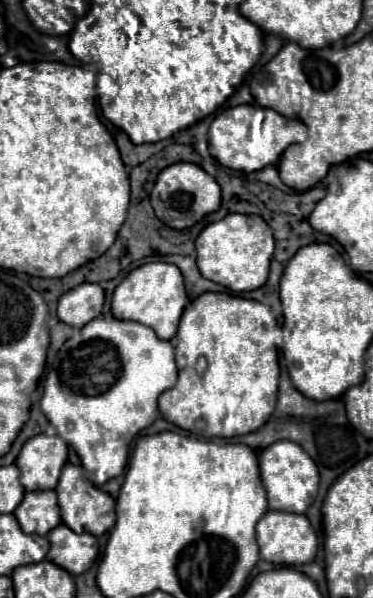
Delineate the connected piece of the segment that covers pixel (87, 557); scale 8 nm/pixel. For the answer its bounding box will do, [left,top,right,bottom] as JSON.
[46,524,98,576]

